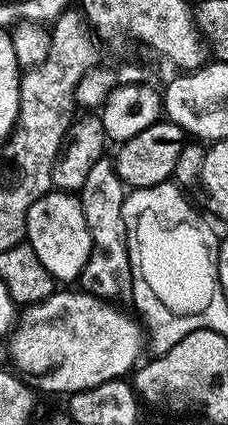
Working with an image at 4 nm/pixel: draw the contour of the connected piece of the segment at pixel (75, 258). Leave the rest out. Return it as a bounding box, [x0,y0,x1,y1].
[25,189,91,283]

